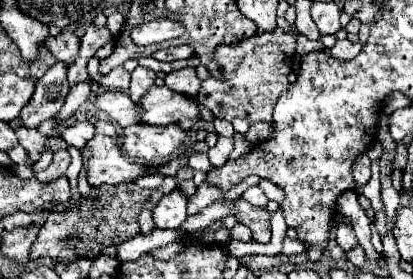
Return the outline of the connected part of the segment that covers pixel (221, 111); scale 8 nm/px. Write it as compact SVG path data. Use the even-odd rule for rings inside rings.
M279 27L271 33L259 33L259 35L249 37L249 39L243 39L237 45L221 45L215 49L215 61L219 63L219 77L209 75L201 83L201 91L197 95L197 101L201 105L205 105L207 109L211 109L217 119L233 121L235 117L239 117L239 119L245 119L249 125L259 123L259 121L271 121L273 107L275 107L277 99L289 87L287 75L291 73L293 55L295 55L295 35L285 33Z

